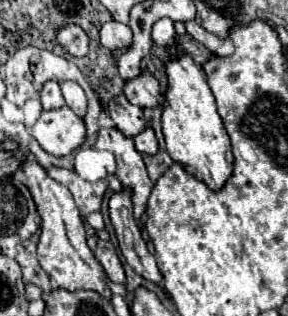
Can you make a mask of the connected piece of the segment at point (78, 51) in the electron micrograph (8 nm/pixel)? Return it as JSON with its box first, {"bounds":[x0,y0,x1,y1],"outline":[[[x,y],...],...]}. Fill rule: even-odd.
{"bounds":[57,23,89,57],"outline":[[[67,23],[57,29],[57,43],[73,57],[85,57],[89,53],[89,37],[81,25]]]}

